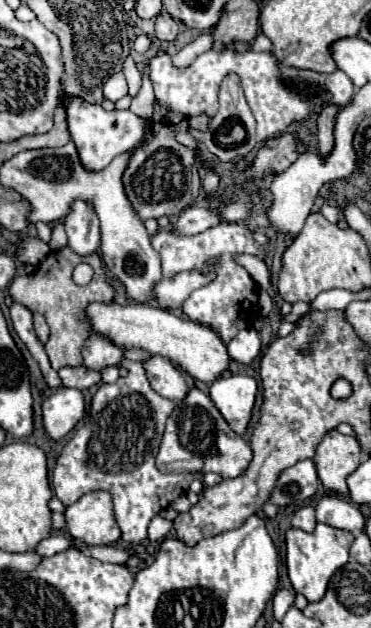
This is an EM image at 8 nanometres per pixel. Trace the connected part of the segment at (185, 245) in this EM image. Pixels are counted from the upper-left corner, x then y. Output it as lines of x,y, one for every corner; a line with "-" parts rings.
223,223
219,227
211,227
197,235
177,235
173,231
157,231
153,237
155,251
161,253
163,278
169,279
183,271
213,271
215,277
205,285
205,309
203,315
187,315
191,321
211,327
223,343
229,343
241,329
249,329
259,317
259,305
253,299
259,297
259,287
253,277
235,263
237,255
255,255
259,259
267,259
269,239
259,231
249,231
243,223

